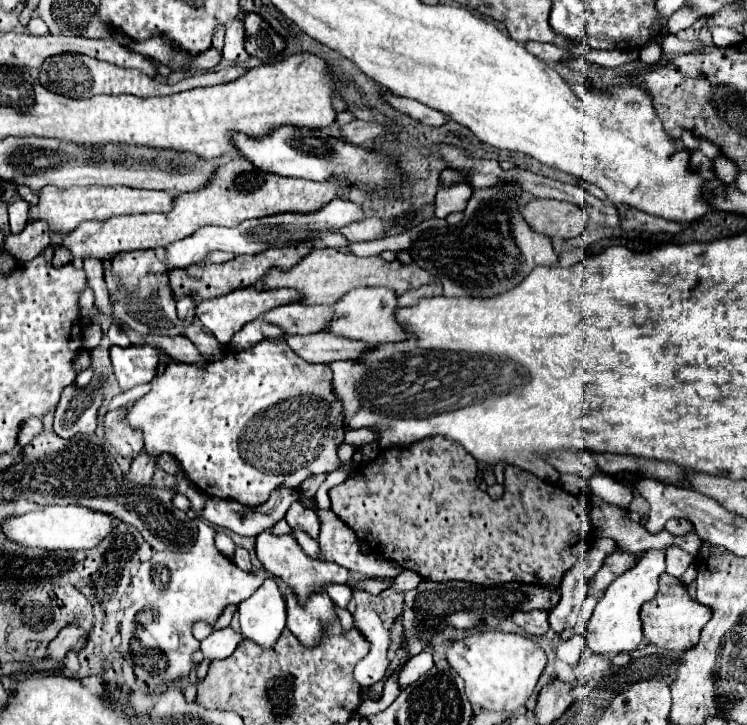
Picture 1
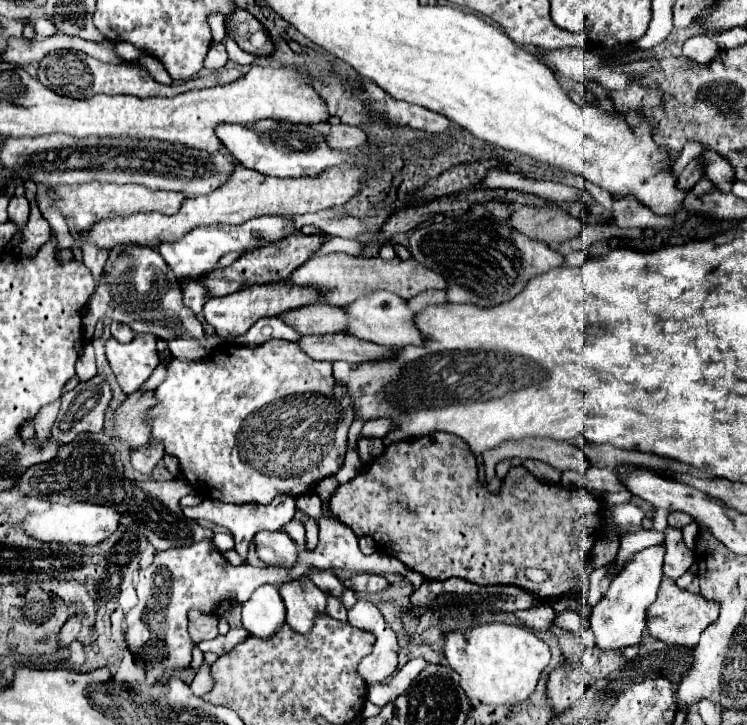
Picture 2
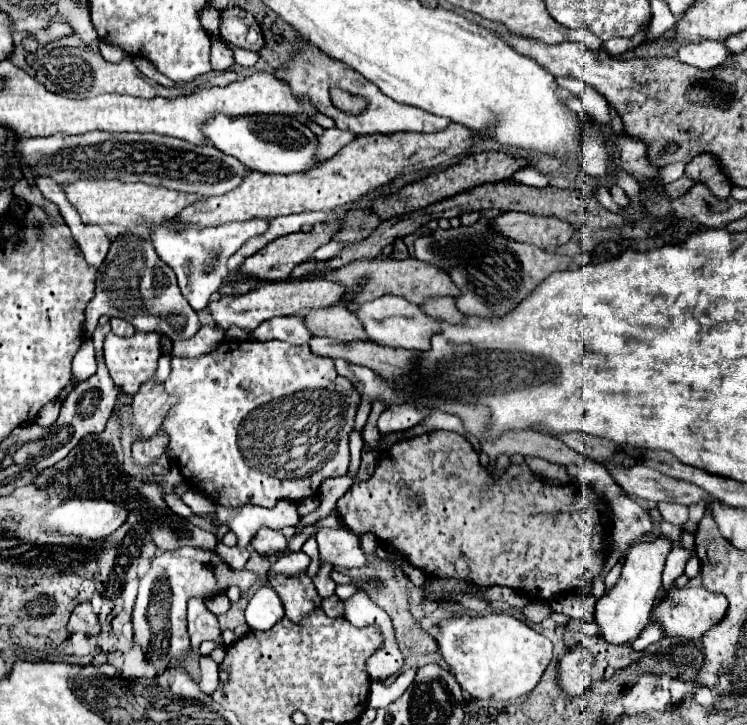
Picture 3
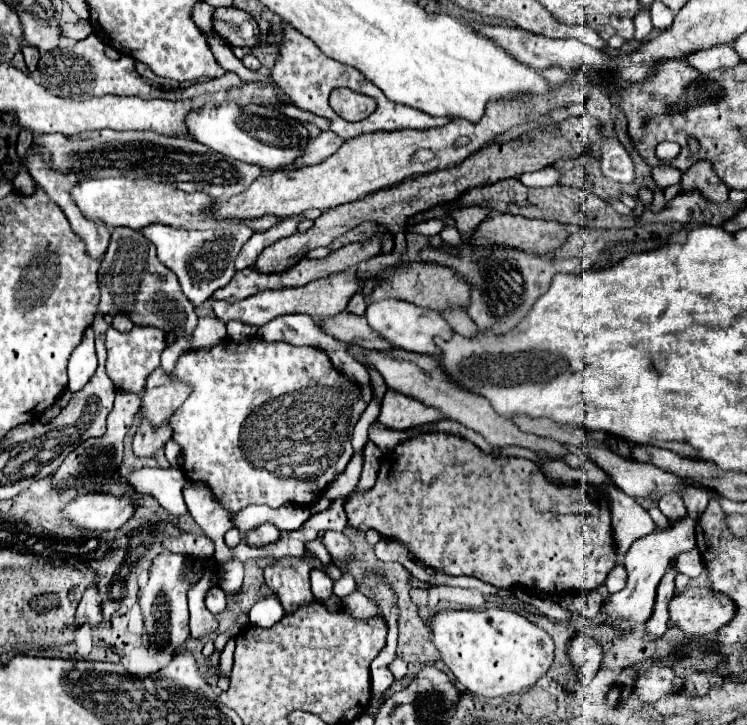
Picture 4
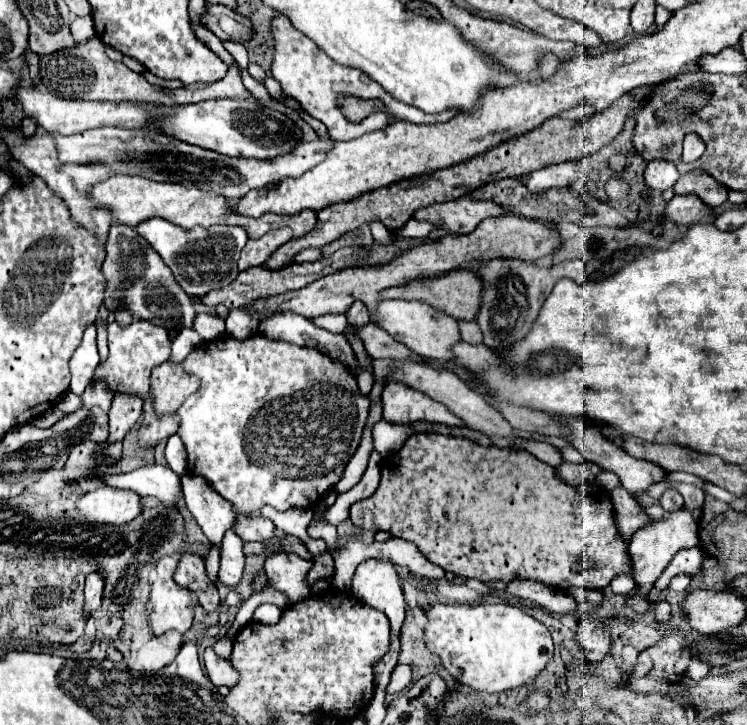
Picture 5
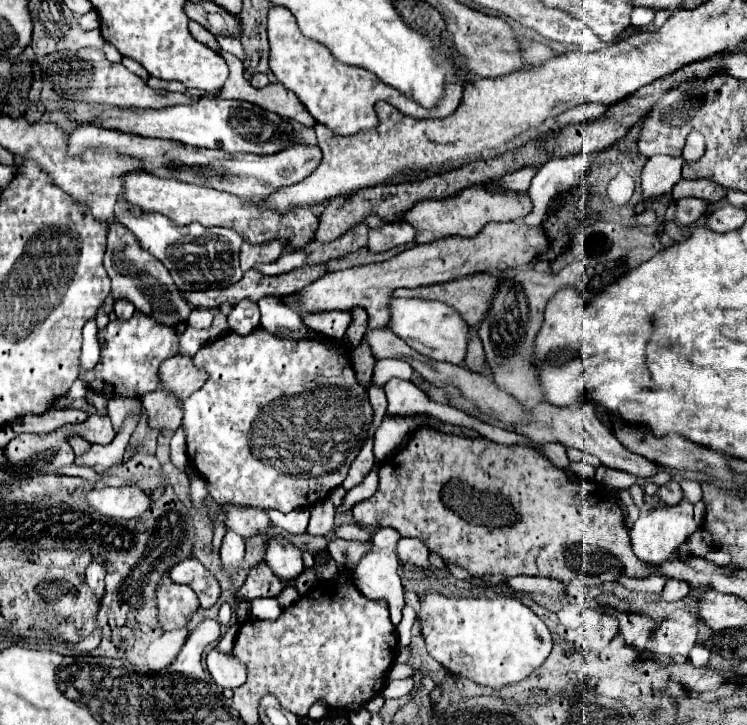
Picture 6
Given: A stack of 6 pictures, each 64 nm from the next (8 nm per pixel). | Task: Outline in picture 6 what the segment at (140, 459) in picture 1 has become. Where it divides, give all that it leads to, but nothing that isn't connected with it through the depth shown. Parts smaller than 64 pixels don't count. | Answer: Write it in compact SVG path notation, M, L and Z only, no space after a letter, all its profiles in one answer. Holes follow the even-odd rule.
M156 390L156 392L144 394L140 400L148 414L148 428L154 428L158 432L164 432L164 430L176 432L180 428L180 422L182 422L180 404L172 400L168 392Z

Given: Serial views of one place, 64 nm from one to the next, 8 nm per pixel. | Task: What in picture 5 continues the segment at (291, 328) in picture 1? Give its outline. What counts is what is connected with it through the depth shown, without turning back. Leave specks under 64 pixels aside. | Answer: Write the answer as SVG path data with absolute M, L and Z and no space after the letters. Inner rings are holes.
M368 322L360 328L356 326L350 326L346 324L342 336L360 336L360 340L364 342L364 348L366 352L372 356L372 358L418 358L418 354L412 354L406 346L398 344L394 338L390 338L384 330L380 330L376 324Z

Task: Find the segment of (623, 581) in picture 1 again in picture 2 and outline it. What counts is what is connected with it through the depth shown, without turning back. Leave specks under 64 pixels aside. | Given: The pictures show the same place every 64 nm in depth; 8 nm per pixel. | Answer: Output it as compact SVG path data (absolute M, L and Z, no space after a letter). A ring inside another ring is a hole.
M652 546L636 552L630 562L612 578L606 594L594 606L590 628L594 632L596 646L600 650L622 650L628 646L638 646L646 630L646 608L656 600L664 566L664 546Z

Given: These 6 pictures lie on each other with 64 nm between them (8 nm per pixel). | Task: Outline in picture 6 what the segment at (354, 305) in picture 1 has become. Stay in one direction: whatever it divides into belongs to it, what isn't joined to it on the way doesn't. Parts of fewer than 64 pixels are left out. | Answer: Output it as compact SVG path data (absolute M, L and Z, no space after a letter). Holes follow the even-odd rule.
M394 298L390 302L390 322L388 328L402 338L410 348L438 362L462 364L466 356L468 342L468 324L460 318L460 314L440 302L428 302L420 298Z

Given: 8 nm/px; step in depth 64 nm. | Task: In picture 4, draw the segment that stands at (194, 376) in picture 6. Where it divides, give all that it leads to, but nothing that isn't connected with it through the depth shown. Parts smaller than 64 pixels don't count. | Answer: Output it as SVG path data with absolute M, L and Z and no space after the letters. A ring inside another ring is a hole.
M156 368L146 380L146 390L140 400L140 416L156 428L164 424L172 412L176 412L176 408L180 408L188 394L190 388L186 384L172 380L170 374Z

